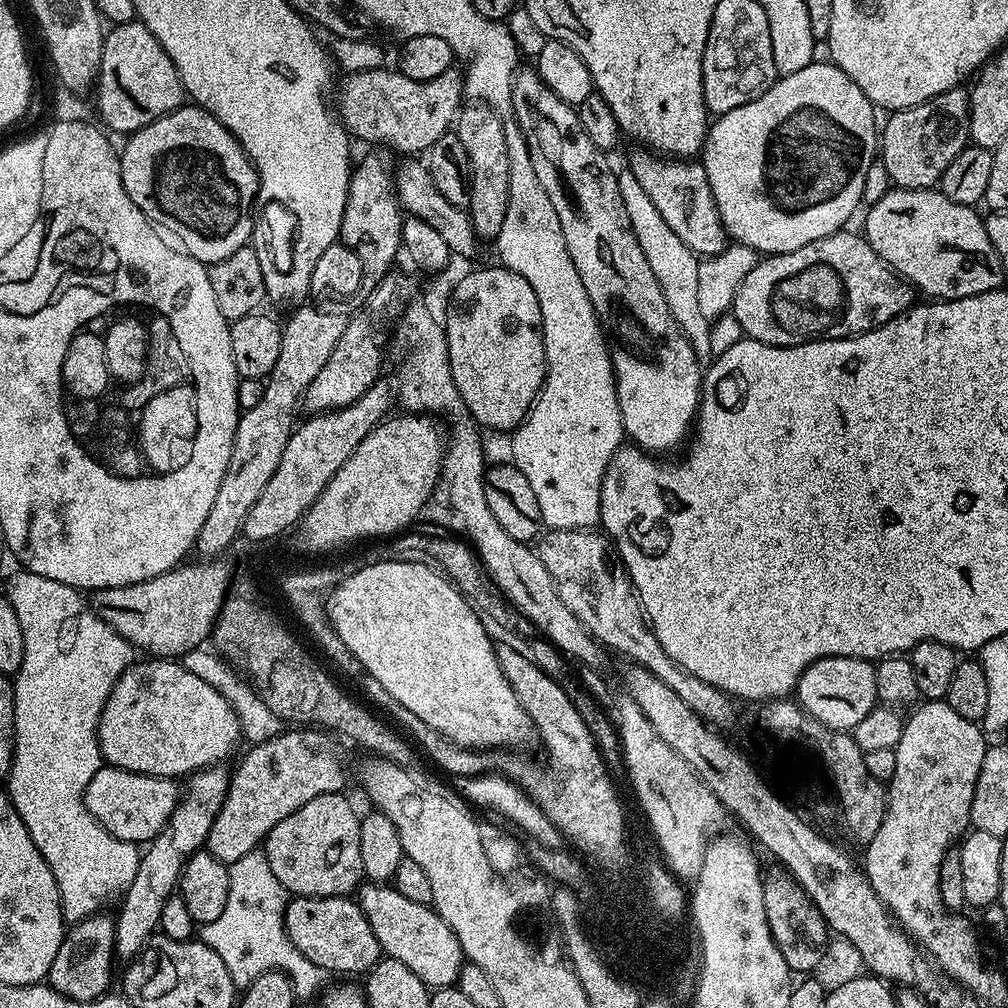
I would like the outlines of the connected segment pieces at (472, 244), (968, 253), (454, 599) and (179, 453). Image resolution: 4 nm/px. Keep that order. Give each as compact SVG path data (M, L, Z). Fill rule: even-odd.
M420 158L401 159L394 168L394 179L396 182L396 196L400 200L401 209L408 216L416 216L426 226L434 226L438 230L438 235L446 241L449 253L456 256L472 256L482 247L482 241L476 235L472 219L468 216L467 211L454 202L450 202L439 192L438 186L434 186L434 178L430 178L427 163Z
M895 186L888 189L886 194L882 194L882 198L878 198L878 202L867 205L866 211L868 213L864 216L864 229L862 235L867 240L873 250L880 257L884 259L885 265L889 269L892 268L900 276L905 276L914 287L920 292L925 292L925 297L935 298L937 301L941 300L957 300L958 298L970 298L974 294L982 294L989 292L995 288L1001 287L1005 283L1006 274L1002 270L1002 262L998 258L998 254L994 250L994 242L990 242L990 234L986 234L986 226L984 225L985 217L979 216L976 213L977 209L970 204L959 204L950 198L946 198L946 194L937 190L935 187L931 188L897 188Z
M377 559L376 564L365 563L364 568L358 570L353 576L346 577L327 599L327 616L331 624L331 631L341 640L342 648L352 652L352 659L360 663L363 671L369 672L376 680L379 691L390 694L390 698L400 708L410 710L426 726L430 726L436 735L456 744L460 748L484 749L484 748L507 748L519 749L528 739L533 739L534 729L532 719L528 717L528 711L522 706L518 694L510 686L506 674L502 674L502 666L496 657L496 644L488 637L485 621L479 612L464 599L464 595L452 585L445 576L441 576L435 568L426 564L414 562L390 561Z
M185 382L145 401L141 408L137 445L145 465L156 474L180 469L193 453L193 438L197 430L195 387Z

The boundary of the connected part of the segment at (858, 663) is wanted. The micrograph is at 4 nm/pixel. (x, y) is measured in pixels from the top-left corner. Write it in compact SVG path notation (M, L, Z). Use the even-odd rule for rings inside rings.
M845 656L815 660L801 674L794 696L809 717L823 727L832 732L851 733L852 728L858 726L858 722L862 722L862 718L866 718L866 714L870 714L870 710L878 704L873 661Z

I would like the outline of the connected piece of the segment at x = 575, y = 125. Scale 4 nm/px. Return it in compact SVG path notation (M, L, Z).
M521 67L517 71L512 83L512 109L514 118L522 130L522 138L526 138L526 150L530 150L530 166L534 166L534 174L538 174L538 182L542 182L542 190L546 190L546 198L550 198L550 206L554 206L554 214L558 214L558 222L562 226L562 234L566 242L566 250L574 262L574 270L578 270L578 278L582 278L582 286L586 286L586 294L596 311L596 317L600 320L600 326L604 330L604 335L608 341L608 353L612 359L612 369L616 379L616 393L618 394L618 406L622 410L622 422L624 423L624 435L637 448L643 448L649 454L664 454L671 448L676 448L684 439L689 439L694 428L694 421L697 412L700 411L700 385L702 383L702 360L692 349L691 342L684 337L684 332L680 325L672 316L670 306L666 302L666 294L656 277L656 270L653 261L648 261L648 256L644 253L644 248L640 245L640 240L636 237L636 232L632 229L632 216L628 213L628 204L624 201L624 196L620 193L620 180L616 177L616 172L612 169L609 157L586 135L586 130L582 130L580 113L573 105L562 102L546 82L536 73L535 67Z

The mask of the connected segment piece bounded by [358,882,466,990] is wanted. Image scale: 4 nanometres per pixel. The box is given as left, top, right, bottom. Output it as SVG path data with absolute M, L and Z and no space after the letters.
M371 882L359 889L358 903L366 914L385 957L402 962L402 966L410 966L410 970L414 970L414 974L418 974L418 978L422 978L429 989L455 985L466 957L454 930L450 930L450 926L435 908L402 898L396 888Z

